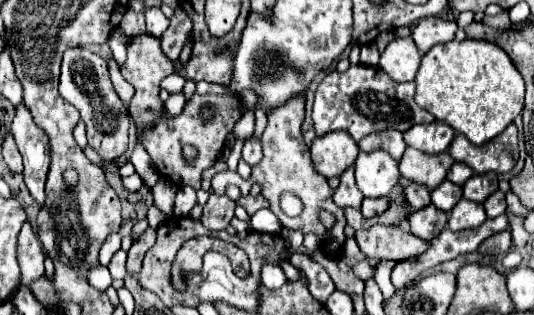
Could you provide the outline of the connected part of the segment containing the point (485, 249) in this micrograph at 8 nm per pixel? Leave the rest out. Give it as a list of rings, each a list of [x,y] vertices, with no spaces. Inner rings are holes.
[[[506,230],[506,232],[500,232],[484,240],[484,244],[480,244],[478,250],[488,256],[498,256],[498,254],[504,256],[510,250],[510,246],[512,246],[512,236],[510,236],[510,230]]]

